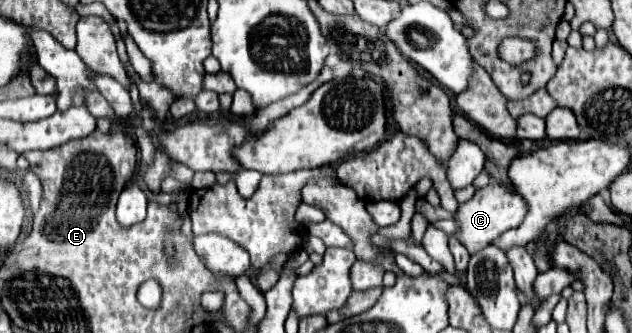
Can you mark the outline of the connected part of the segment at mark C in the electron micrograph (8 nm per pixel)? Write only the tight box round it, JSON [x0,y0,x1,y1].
[454,183,526,255]

